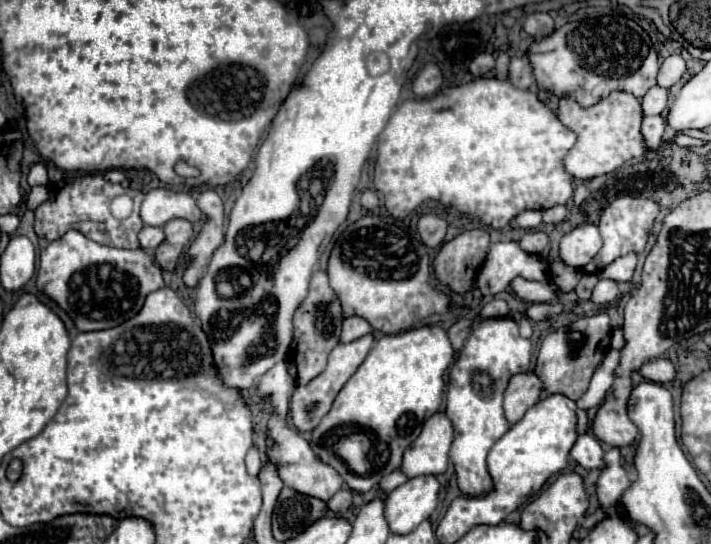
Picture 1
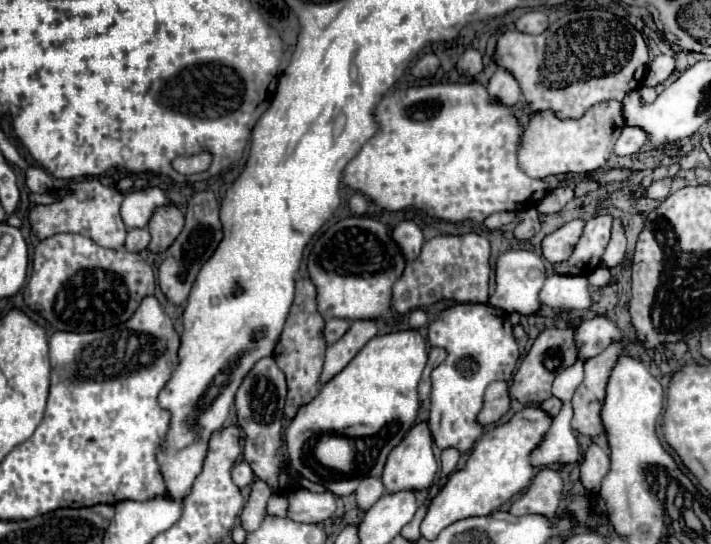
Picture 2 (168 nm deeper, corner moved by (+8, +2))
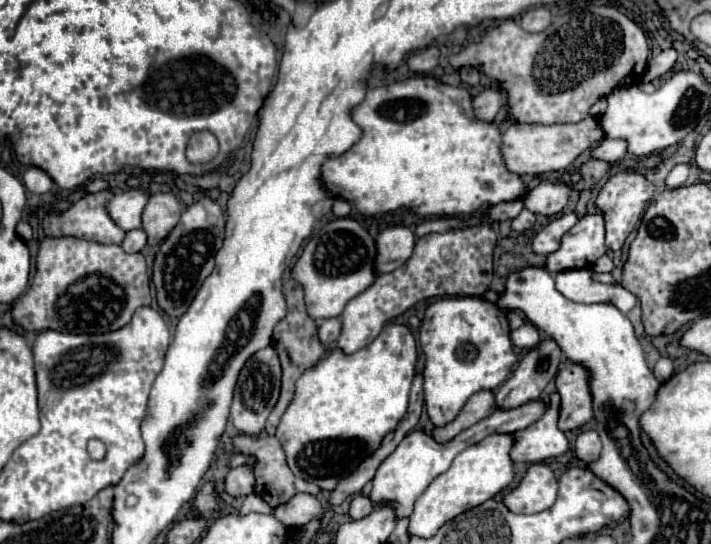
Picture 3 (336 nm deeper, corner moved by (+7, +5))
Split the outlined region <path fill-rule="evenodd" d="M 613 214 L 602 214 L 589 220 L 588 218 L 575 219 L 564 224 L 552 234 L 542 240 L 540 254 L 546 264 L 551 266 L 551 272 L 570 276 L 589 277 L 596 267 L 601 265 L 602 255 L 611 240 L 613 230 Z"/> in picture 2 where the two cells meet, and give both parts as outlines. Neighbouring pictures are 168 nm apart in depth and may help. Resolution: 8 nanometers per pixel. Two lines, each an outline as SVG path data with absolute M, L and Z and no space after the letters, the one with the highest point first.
M612 213L596 216L592 220L586 218L582 236L575 244L570 258L551 266L551 272L588 278L601 265L602 255L611 240L615 216Z
M586 218L572 220L542 240L540 254L546 264L553 266L570 258L582 236L585 221Z

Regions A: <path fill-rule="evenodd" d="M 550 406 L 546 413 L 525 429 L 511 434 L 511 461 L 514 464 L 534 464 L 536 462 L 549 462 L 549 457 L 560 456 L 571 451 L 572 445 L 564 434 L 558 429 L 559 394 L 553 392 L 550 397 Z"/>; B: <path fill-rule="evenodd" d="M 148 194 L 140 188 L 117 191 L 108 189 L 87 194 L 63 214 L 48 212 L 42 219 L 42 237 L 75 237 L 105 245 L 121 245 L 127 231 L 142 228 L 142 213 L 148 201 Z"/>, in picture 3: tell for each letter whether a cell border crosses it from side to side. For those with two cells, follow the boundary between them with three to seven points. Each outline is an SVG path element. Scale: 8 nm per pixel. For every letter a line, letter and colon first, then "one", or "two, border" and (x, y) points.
A: one
B: two, border (115, 191), (105, 203), (105, 208), (110, 218), (125, 232)

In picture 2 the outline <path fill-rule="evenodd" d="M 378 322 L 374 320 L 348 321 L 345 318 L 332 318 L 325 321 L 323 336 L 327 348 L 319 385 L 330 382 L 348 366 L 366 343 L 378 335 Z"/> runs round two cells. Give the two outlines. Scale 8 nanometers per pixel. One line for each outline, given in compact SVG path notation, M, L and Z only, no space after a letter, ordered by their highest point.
M332 318L325 321L323 336L326 339L327 345L338 342L346 332L350 329L351 321L345 318Z
M354 320L351 321L350 329L338 342L327 345L325 360L319 378L319 385L330 382L334 376L338 375L348 366L356 354L360 352L366 343L374 336L378 335L378 322L374 320Z

